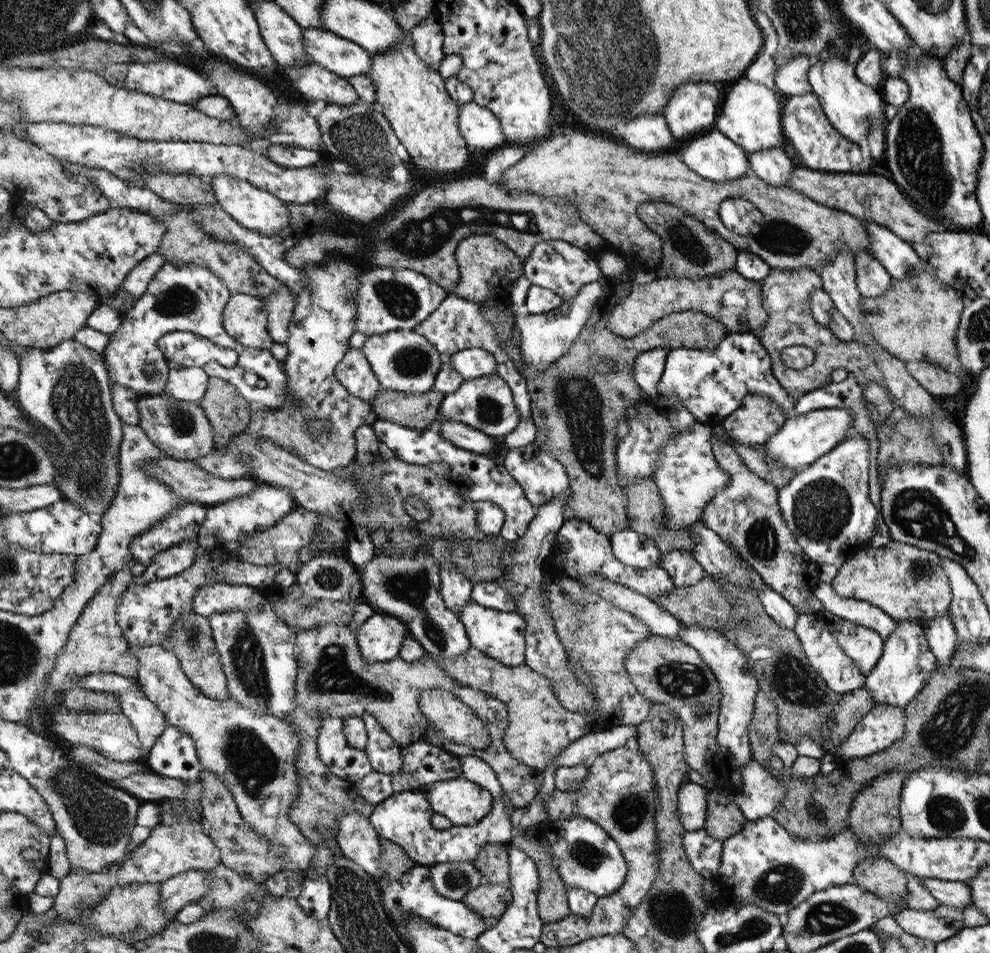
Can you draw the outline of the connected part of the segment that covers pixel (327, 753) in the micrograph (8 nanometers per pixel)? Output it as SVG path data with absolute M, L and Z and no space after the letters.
M327 716L321 720L321 723L320 730L318 730L319 755L332 774L355 785L359 780L362 780L362 778L373 771L366 751L352 748L346 743L343 719Z

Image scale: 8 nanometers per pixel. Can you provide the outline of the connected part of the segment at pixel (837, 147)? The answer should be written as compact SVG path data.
M814 92L787 96L783 113L783 132L788 143L798 152L804 166L815 171L826 173L856 173L866 174L874 166L872 156L864 162L859 145L848 141L848 138L836 131L832 122L828 121L827 114L823 112L819 97Z

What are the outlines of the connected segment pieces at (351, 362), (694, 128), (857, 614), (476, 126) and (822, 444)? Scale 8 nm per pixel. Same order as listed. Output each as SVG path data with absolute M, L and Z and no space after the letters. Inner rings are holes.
M360 348L346 351L342 360L336 365L335 375L350 395L366 403L372 403L381 387L378 376L372 372L371 364Z
M688 82L677 88L663 112L674 139L696 139L712 130L722 89L710 82Z
M819 581L818 587L813 592L822 601L825 611L834 613L835 616L852 624L874 630L884 642L890 638L890 634L898 626L898 621L868 602L850 598L842 599L835 594L831 583Z
M474 101L459 107L459 129L468 146L484 154L492 154L506 144L502 122L490 109Z
M846 407L823 408L801 415L795 414L764 444L769 461L774 461L781 467L804 470L834 447L838 447L853 425L855 425L854 415Z

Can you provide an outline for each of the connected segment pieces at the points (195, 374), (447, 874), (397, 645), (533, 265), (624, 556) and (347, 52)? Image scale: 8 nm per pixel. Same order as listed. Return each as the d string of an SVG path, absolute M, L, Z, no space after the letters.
M206 368L170 369L163 394L186 402L201 401L208 386Z
M473 861L438 863L430 865L429 872L434 888L450 900L460 901L469 890L484 884Z
M384 613L374 614L360 626L356 638L360 654L372 662L386 663L398 657L406 638L407 626L399 618Z
M543 240L538 242L523 266L523 277L542 288L553 290L562 300L570 301L578 296L580 289L590 283L600 281L604 276L596 260L586 251L563 240Z
M625 528L611 537L611 548L615 556L628 566L650 568L662 563L662 552L651 537Z
M304 28L304 44L309 54L311 62L319 64L322 68L327 68L330 72L345 78L353 78L360 74L368 74L373 67L372 56L368 54L367 49L362 48L355 41L348 40L347 37L338 36L328 30L318 28Z

